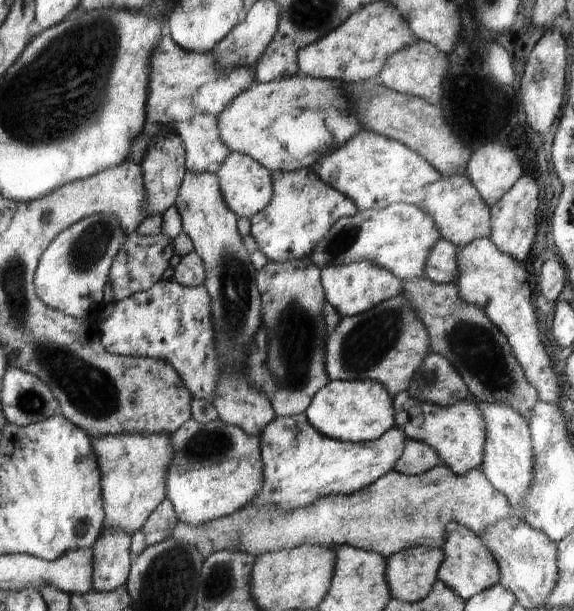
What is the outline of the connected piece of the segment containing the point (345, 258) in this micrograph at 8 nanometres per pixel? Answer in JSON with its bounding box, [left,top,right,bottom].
[310,203,441,280]

